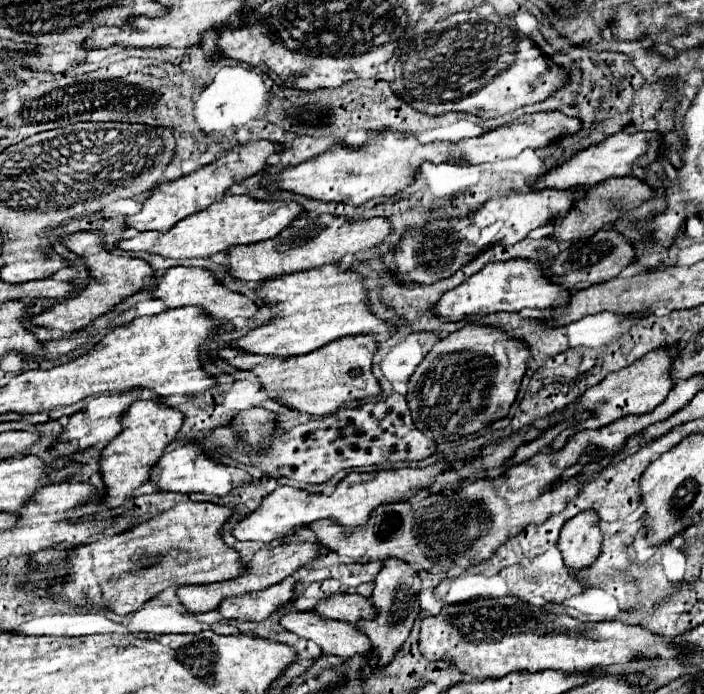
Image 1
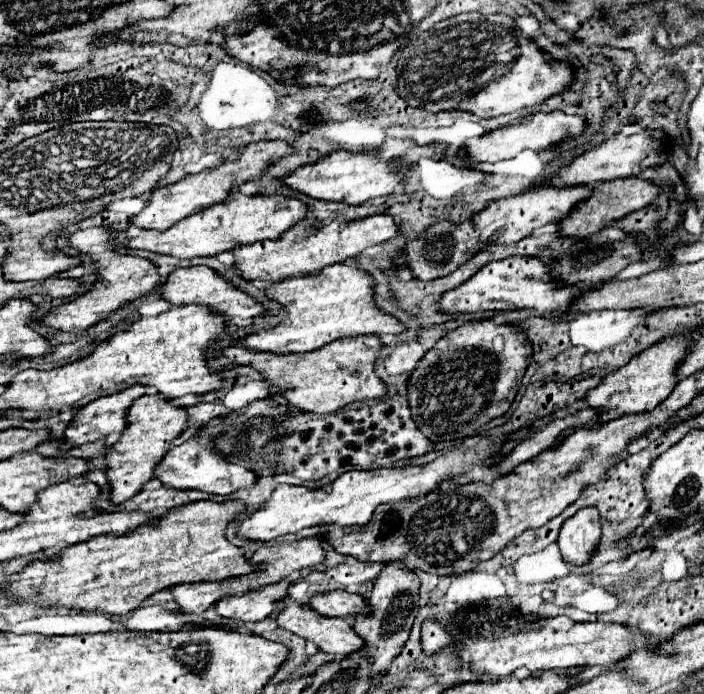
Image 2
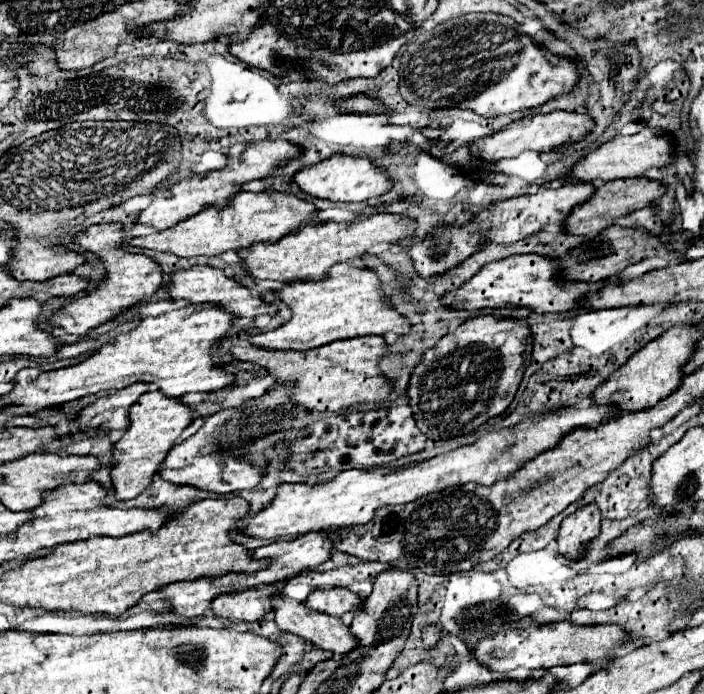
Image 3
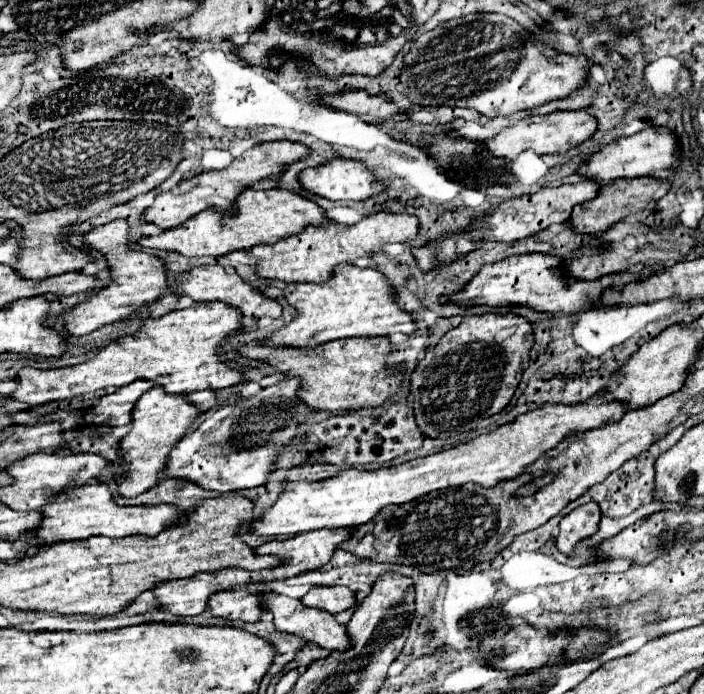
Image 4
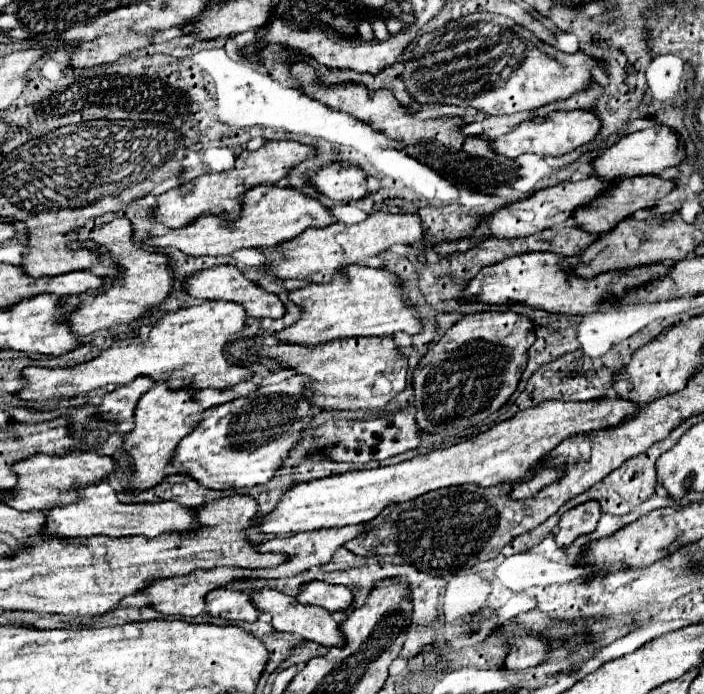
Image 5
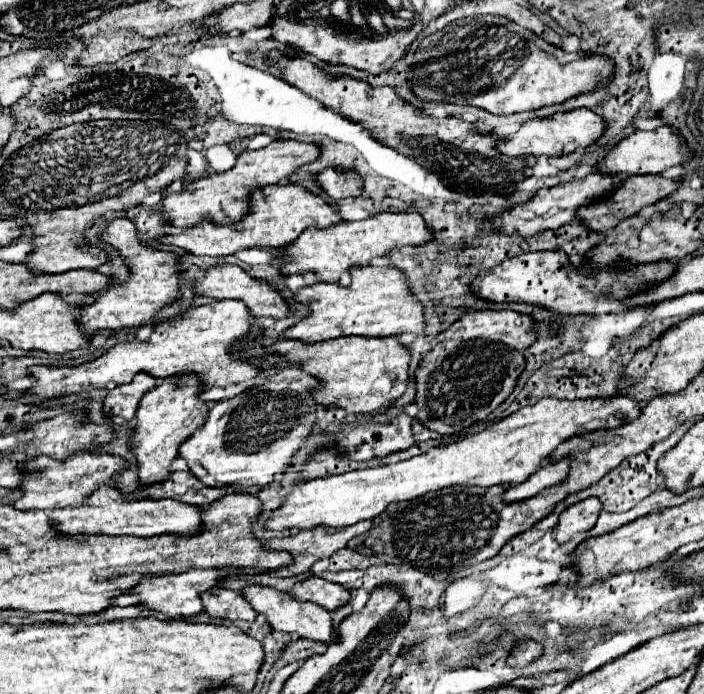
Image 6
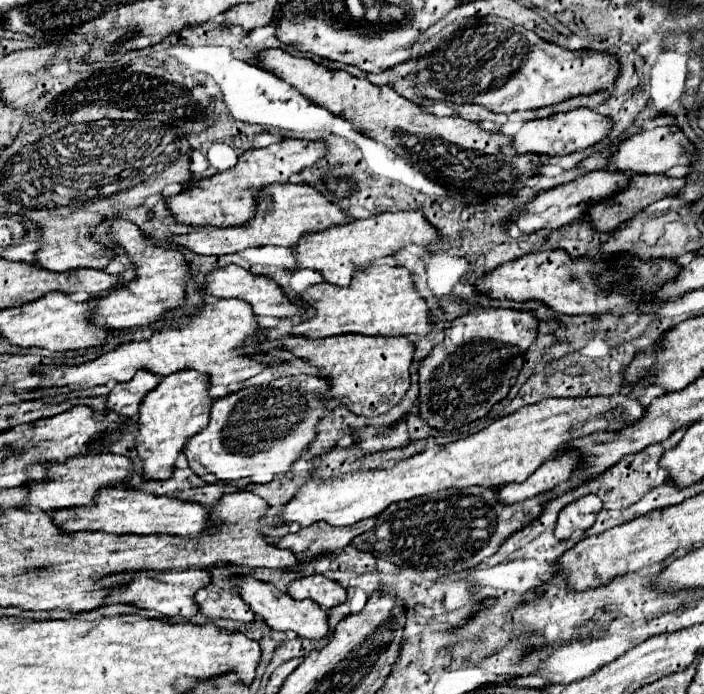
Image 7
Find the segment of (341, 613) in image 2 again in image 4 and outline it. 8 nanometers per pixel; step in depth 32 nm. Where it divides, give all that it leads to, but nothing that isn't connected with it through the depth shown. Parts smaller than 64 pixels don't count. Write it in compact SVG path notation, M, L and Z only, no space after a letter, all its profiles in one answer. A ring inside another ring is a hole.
M312 586L306 596L300 598L304 606L322 608L330 614L344 612L356 604L354 592L346 586Z

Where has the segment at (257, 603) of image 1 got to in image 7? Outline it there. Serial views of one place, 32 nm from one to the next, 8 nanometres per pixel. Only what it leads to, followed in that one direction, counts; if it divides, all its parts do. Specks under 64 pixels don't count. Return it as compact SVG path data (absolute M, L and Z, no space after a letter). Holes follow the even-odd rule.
M202 588L194 594L194 602L198 610L206 618L230 618L238 622L252 622L254 612L250 612L248 604L236 596L236 592L214 592L210 588Z

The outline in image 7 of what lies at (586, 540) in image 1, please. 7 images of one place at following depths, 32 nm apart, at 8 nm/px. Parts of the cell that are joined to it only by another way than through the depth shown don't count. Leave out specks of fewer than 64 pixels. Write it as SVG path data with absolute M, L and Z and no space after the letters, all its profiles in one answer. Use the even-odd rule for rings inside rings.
M586 494L568 506L564 506L558 514L558 522L554 534L558 540L566 540L576 530L586 530L596 522L596 516L602 508L602 500L596 494Z

